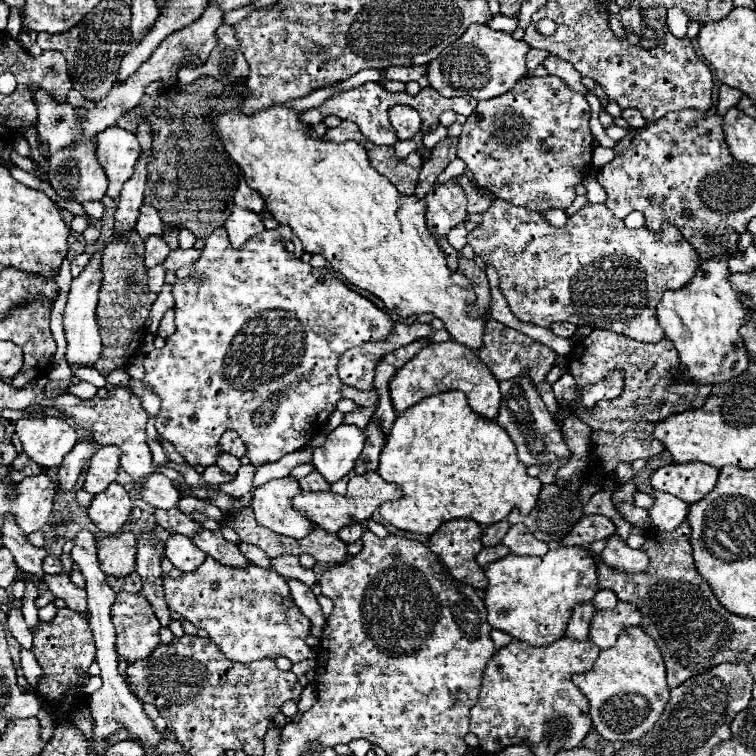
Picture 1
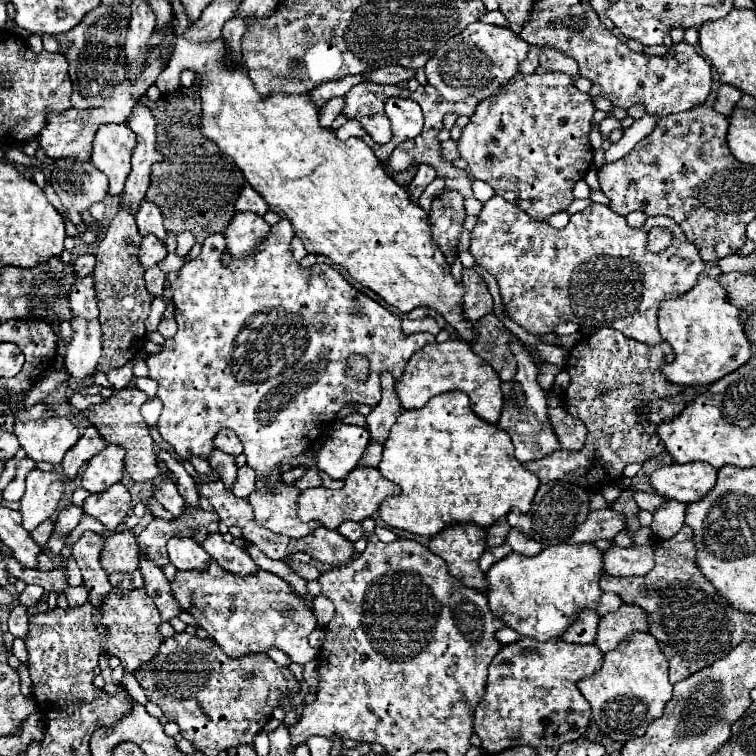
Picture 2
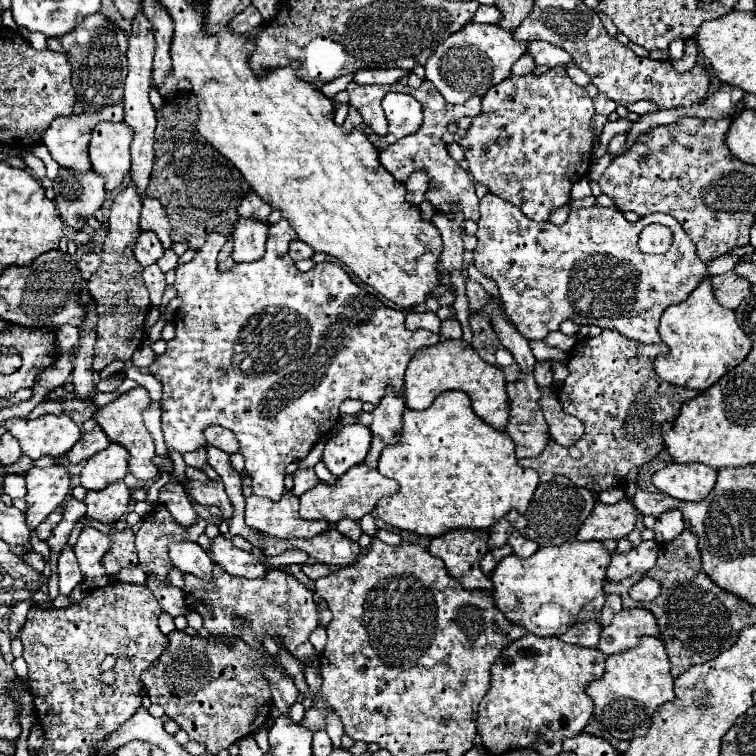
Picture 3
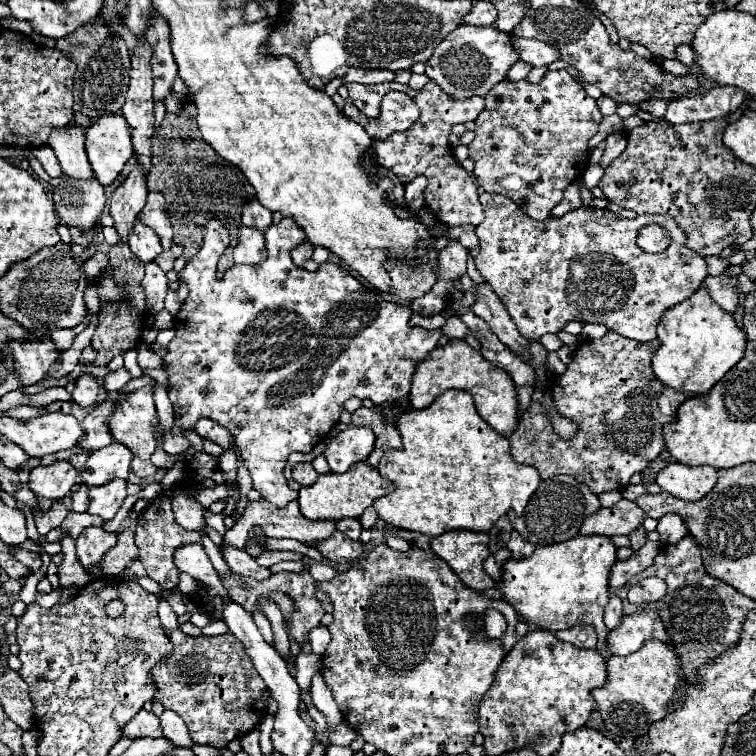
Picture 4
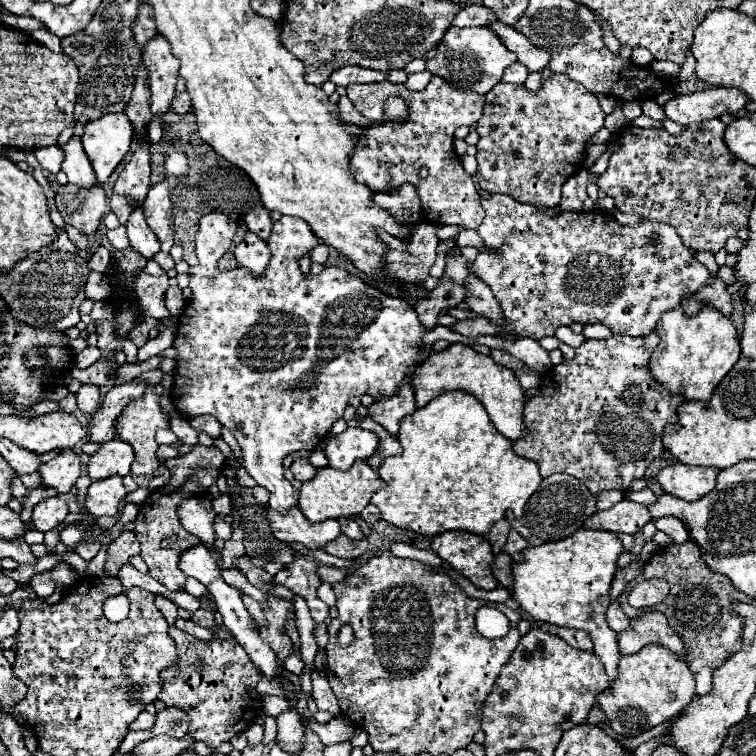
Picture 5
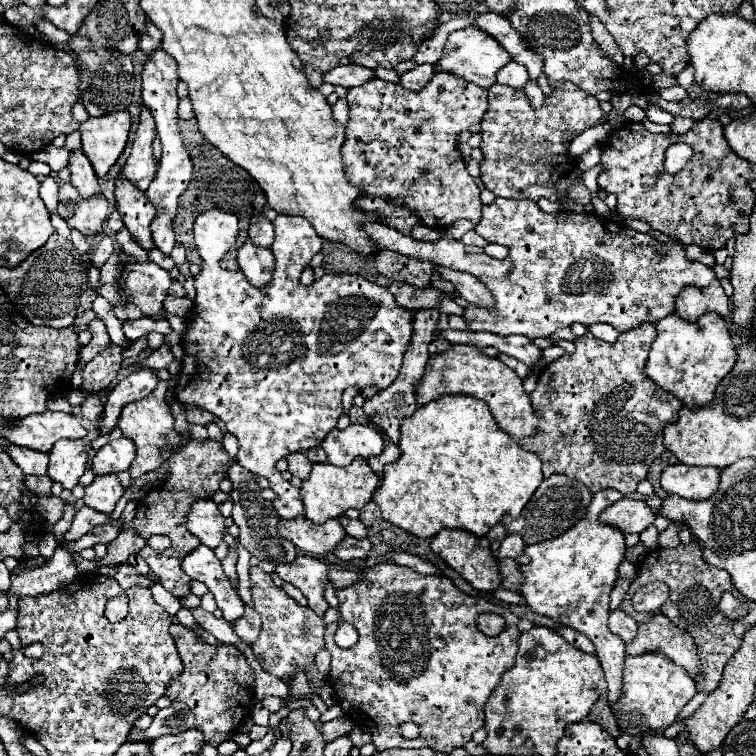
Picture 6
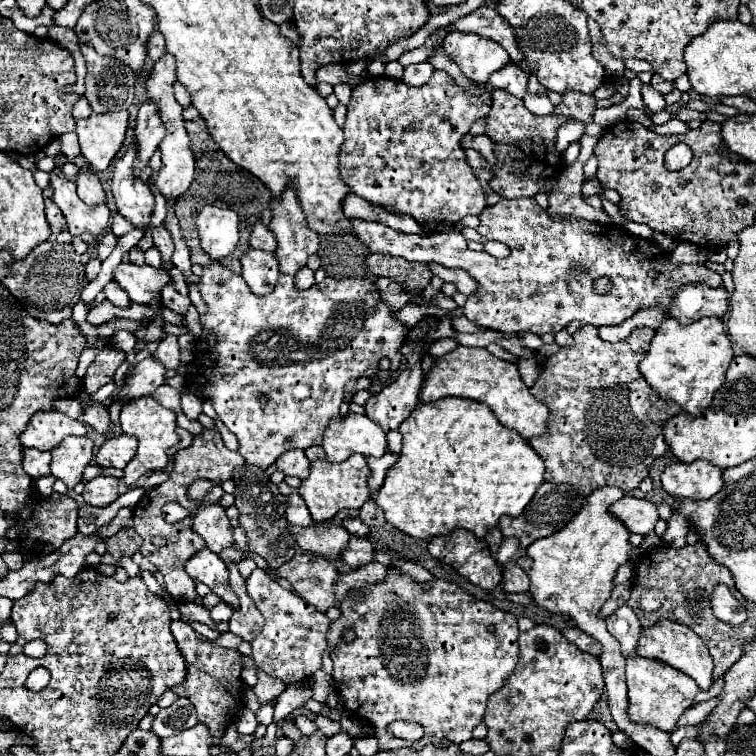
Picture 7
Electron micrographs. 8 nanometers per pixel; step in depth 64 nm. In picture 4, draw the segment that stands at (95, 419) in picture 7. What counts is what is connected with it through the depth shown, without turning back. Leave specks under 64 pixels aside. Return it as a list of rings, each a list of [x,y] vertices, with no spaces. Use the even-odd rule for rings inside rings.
[[[82,372],[76,378],[76,388],[72,392],[72,398],[74,398],[76,404],[86,408],[86,406],[92,406],[96,402],[98,392],[100,392],[100,384],[96,382],[96,378],[90,376],[88,372]]]

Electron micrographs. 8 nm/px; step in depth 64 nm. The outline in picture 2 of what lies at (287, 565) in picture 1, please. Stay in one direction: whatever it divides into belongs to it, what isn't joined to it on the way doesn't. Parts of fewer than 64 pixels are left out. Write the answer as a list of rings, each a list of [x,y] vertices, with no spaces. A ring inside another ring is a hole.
[[[288,562],[288,566],[300,576],[300,578],[304,578],[306,582],[310,582],[310,580],[316,580],[318,576],[320,576],[320,572],[318,572],[318,568],[314,568],[312,564],[300,564],[300,562]]]

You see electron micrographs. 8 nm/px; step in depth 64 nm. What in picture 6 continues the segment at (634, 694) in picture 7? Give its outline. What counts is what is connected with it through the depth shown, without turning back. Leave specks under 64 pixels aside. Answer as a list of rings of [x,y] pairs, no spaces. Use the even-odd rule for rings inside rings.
[[[644,652],[640,656],[626,656],[622,674],[622,698],[618,706],[612,704],[612,712],[618,728],[628,734],[634,734],[634,730],[656,730],[660,726],[670,726],[686,702],[694,698],[694,694],[696,682],[690,678],[686,668],[674,664],[662,652]]]

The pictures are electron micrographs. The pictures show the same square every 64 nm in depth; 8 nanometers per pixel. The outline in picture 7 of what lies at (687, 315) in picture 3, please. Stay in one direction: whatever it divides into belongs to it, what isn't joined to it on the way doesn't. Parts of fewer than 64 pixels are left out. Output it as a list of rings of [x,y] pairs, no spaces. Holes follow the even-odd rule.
[[[668,316],[656,330],[640,372],[646,382],[666,400],[674,400],[690,416],[700,416],[712,402],[716,390],[724,384],[724,376],[734,358],[730,338],[720,318],[702,318],[690,326],[682,326]]]

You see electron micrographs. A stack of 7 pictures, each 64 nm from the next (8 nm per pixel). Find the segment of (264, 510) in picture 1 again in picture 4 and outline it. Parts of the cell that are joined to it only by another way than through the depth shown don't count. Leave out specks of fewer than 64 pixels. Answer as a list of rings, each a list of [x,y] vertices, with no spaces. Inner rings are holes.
[[[256,500],[256,502],[250,502],[246,504],[244,508],[244,514],[242,518],[234,524],[234,528],[230,528],[226,534],[224,534],[224,542],[228,542],[230,546],[242,546],[246,544],[246,534],[252,526],[260,526],[264,530],[266,536],[270,538],[292,538],[292,540],[298,540],[298,542],[304,542],[304,544],[312,544],[316,540],[324,540],[324,538],[330,538],[334,532],[336,532],[336,524],[332,520],[320,520],[320,522],[312,522],[308,518],[304,518],[300,514],[300,508],[298,508],[298,502],[292,500],[290,504],[286,504],[284,508],[278,508],[266,500]]]

